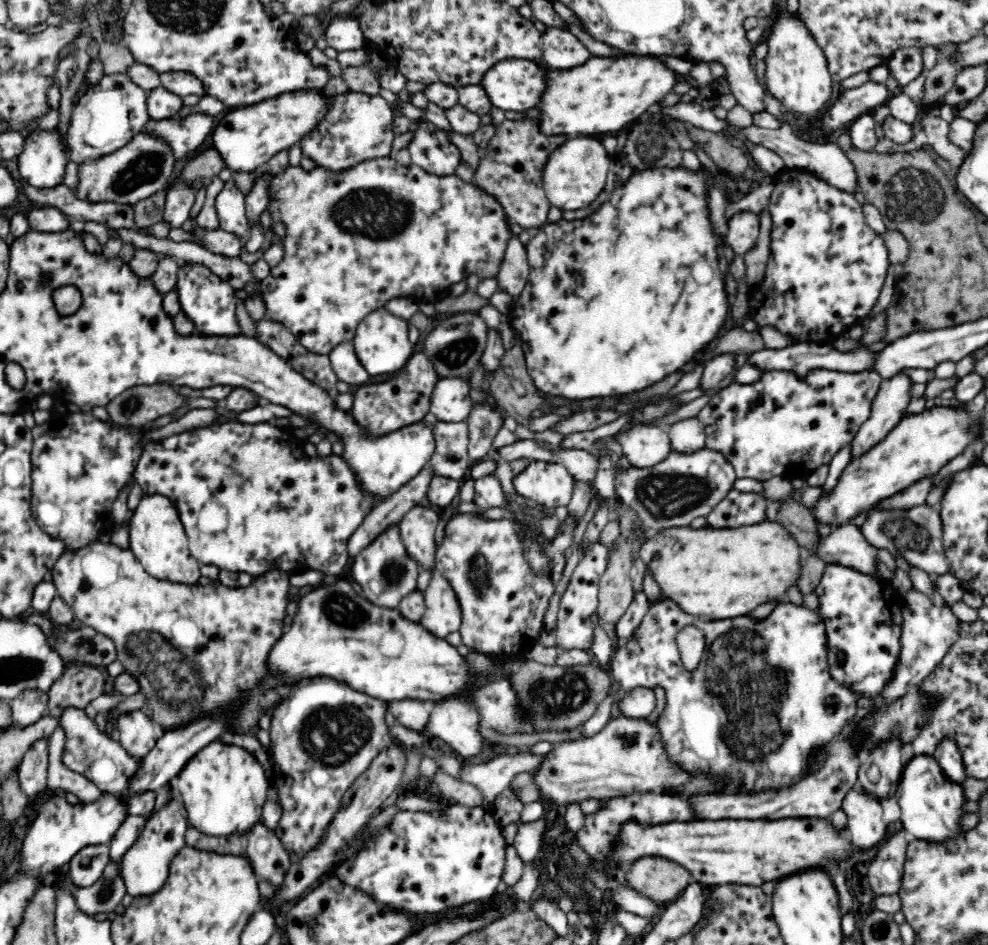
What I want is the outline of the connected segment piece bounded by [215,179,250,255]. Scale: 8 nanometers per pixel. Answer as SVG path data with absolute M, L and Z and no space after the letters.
M230 179L215 198L218 228L236 235L242 241L244 255L246 255L245 243L250 236L250 222L246 217L246 207L244 206L246 195L238 189L234 180Z

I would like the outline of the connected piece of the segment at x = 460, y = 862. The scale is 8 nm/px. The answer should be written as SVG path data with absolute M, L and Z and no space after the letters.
M452 802L448 804L445 817L436 817L436 815L424 811L400 811L385 828L377 830L377 833L371 838L365 849L362 849L353 859L342 862L335 876L342 882L367 892L372 898L383 902L383 904L391 904L395 908L401 908L402 910L407 910L407 912L413 912L413 914L422 912L421 918L436 918L436 913L432 912L446 912L446 910L452 910L456 906L468 904L468 902L490 898L492 894L504 886L503 874L506 868L506 849L508 845L503 837L500 826L492 820L492 817L486 810L482 810L482 808L468 807Z

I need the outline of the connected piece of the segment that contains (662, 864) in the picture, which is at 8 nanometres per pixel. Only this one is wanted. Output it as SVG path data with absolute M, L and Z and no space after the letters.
M644 856L634 860L626 878L638 893L661 906L668 900L677 898L694 882L692 873L685 866L661 856Z

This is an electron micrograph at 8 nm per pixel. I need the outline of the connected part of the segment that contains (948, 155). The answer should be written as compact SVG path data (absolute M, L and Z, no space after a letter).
M934 111L932 114L925 115L918 123L922 127L922 131L927 136L927 144L932 146L939 156L946 160L955 160L955 164L960 166L966 156L967 151L960 149L950 143L948 139L949 123L945 122Z

